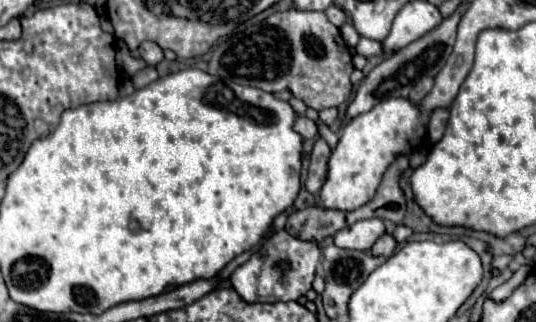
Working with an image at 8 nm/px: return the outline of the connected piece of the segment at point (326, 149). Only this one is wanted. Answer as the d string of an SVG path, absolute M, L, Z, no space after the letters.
M324 138L316 140L314 150L310 154L310 168L308 168L308 178L306 178L306 190L310 194L318 194L326 174L328 174L328 158L330 158L330 146L326 144Z

